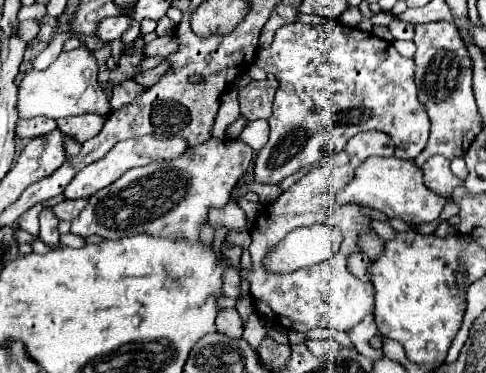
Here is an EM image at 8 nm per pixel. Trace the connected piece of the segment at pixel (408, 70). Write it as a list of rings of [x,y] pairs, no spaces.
[[[292,22],[292,24],[282,26],[282,28],[276,30],[276,36],[274,36],[274,42],[272,42],[270,48],[256,52],[254,64],[258,64],[266,72],[272,72],[278,78],[278,84],[280,84],[278,90],[276,90],[276,98],[274,98],[274,106],[272,106],[272,116],[268,118],[268,124],[270,124],[270,142],[266,142],[266,146],[258,152],[256,166],[254,166],[256,182],[278,184],[286,176],[298,172],[300,168],[304,168],[308,164],[316,164],[316,162],[320,162],[326,156],[334,156],[334,154],[342,152],[346,142],[352,136],[356,136],[358,132],[364,132],[364,130],[382,130],[382,132],[390,134],[392,140],[396,142],[396,154],[394,156],[404,158],[404,160],[414,160],[424,150],[424,146],[428,142],[431,124],[424,105],[420,104],[420,100],[418,100],[418,88],[416,88],[416,82],[414,82],[414,60],[400,56],[396,52],[396,48],[392,46],[392,42],[386,42],[386,40],[374,36],[372,32],[362,32],[362,30],[344,26],[340,22],[326,22],[322,26],[310,26],[310,24],[302,24],[302,22]]]

